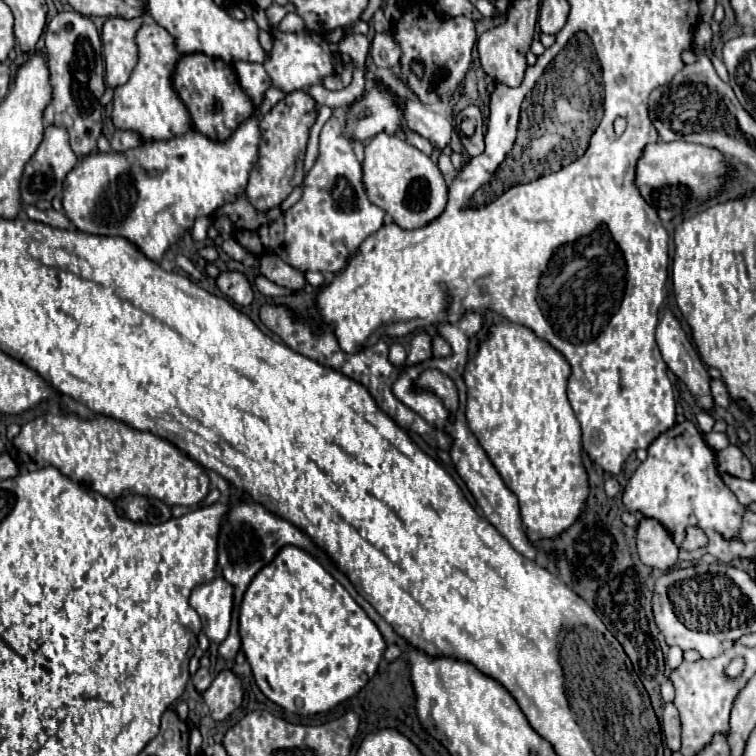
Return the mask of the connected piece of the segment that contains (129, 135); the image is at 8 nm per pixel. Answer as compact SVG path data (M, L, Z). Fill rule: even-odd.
M116 131L110 145L112 151L128 151L132 147L138 147L142 143L142 137L134 131Z

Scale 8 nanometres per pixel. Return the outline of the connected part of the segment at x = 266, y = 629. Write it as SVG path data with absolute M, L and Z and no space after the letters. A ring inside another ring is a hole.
M294 545L284 547L246 589L240 605L240 639L260 691L276 705L298 715L324 713L354 697L374 677L386 651L378 627L346 587L342 587L316 557Z

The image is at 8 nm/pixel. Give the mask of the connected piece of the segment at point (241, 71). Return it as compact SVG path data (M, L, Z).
M236 61L234 63L234 73L238 75L240 87L244 93L252 99L254 105L260 105L264 101L266 91L272 87L272 81L264 69L264 65L256 63L246 63L246 61Z

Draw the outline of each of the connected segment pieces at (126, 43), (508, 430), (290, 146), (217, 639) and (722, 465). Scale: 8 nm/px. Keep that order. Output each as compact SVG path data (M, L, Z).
M108 19L102 27L102 49L106 65L106 87L114 89L130 79L130 71L138 63L138 47L134 43L136 29L142 25L142 19Z
M502 323L492 327L490 337L468 361L464 373L468 387L468 427L504 479L506 487L518 497L520 517L528 539L536 543L542 537L560 537L578 521L590 493L588 473L582 463L580 423L566 399L566 377L570 373L566 359L546 341L538 339L528 327Z
M292 91L260 119L260 153L246 187L246 197L258 213L278 207L290 193L288 189L294 189L298 183L302 183L302 161L308 143L308 131L316 121L316 113L314 99L306 91Z
M216 577L192 591L190 605L196 609L202 621L202 631L208 635L208 639L214 643L222 643L230 629L234 587L222 577Z
M728 445L726 449L716 451L716 459L718 459L718 471L720 473L726 471L732 477L740 477L740 479L748 479L748 481L754 479L754 467L744 457L740 447Z

